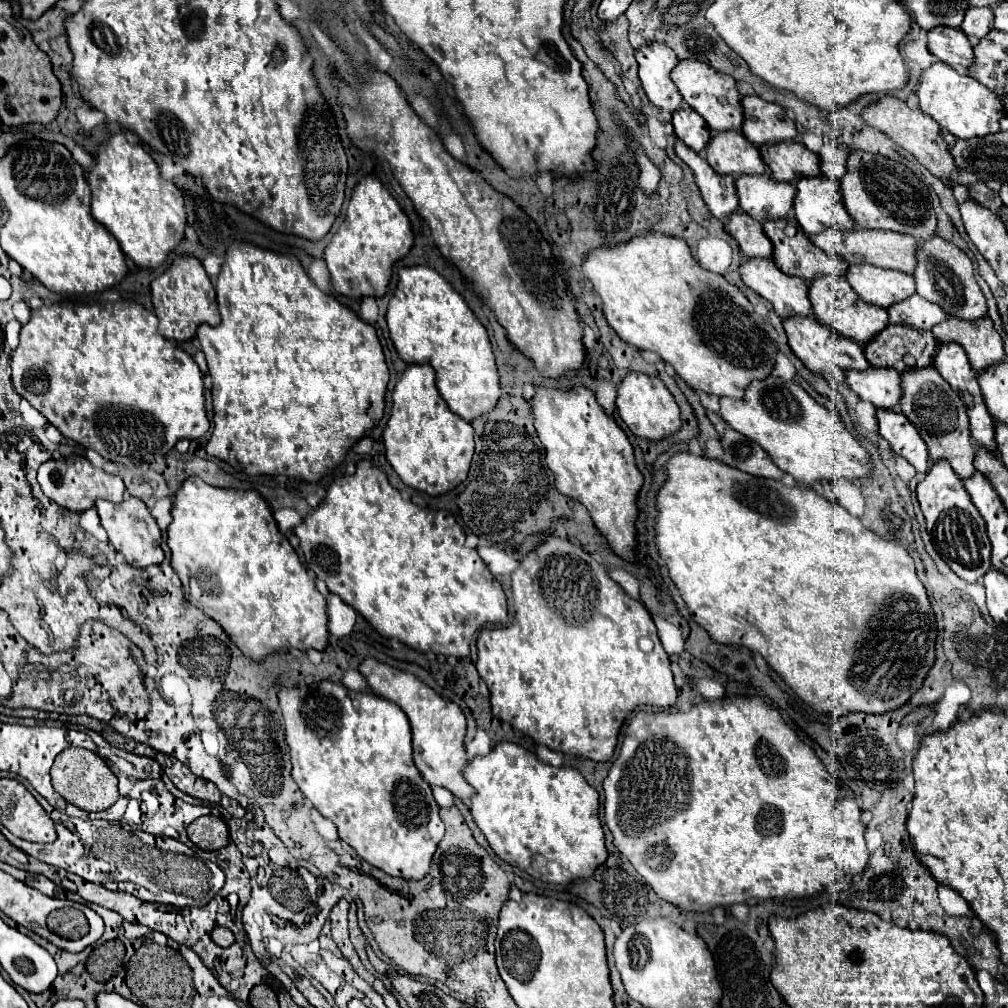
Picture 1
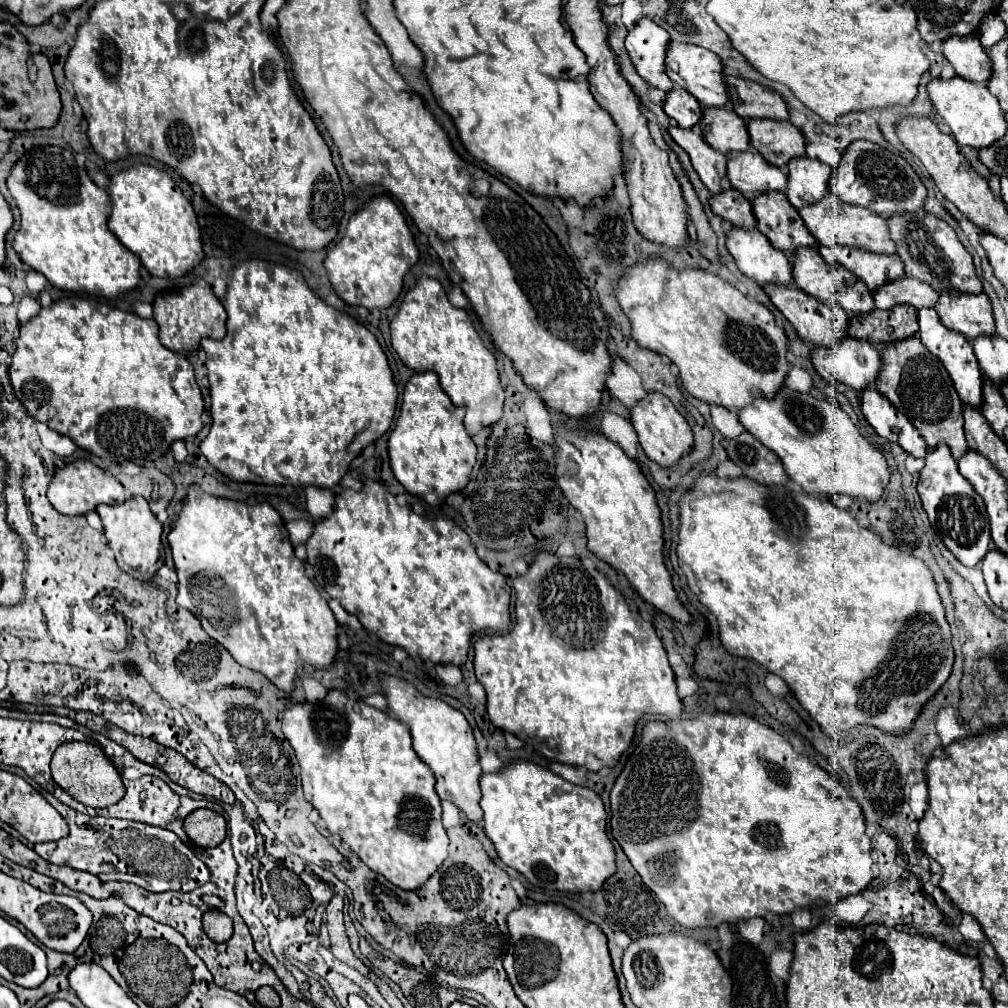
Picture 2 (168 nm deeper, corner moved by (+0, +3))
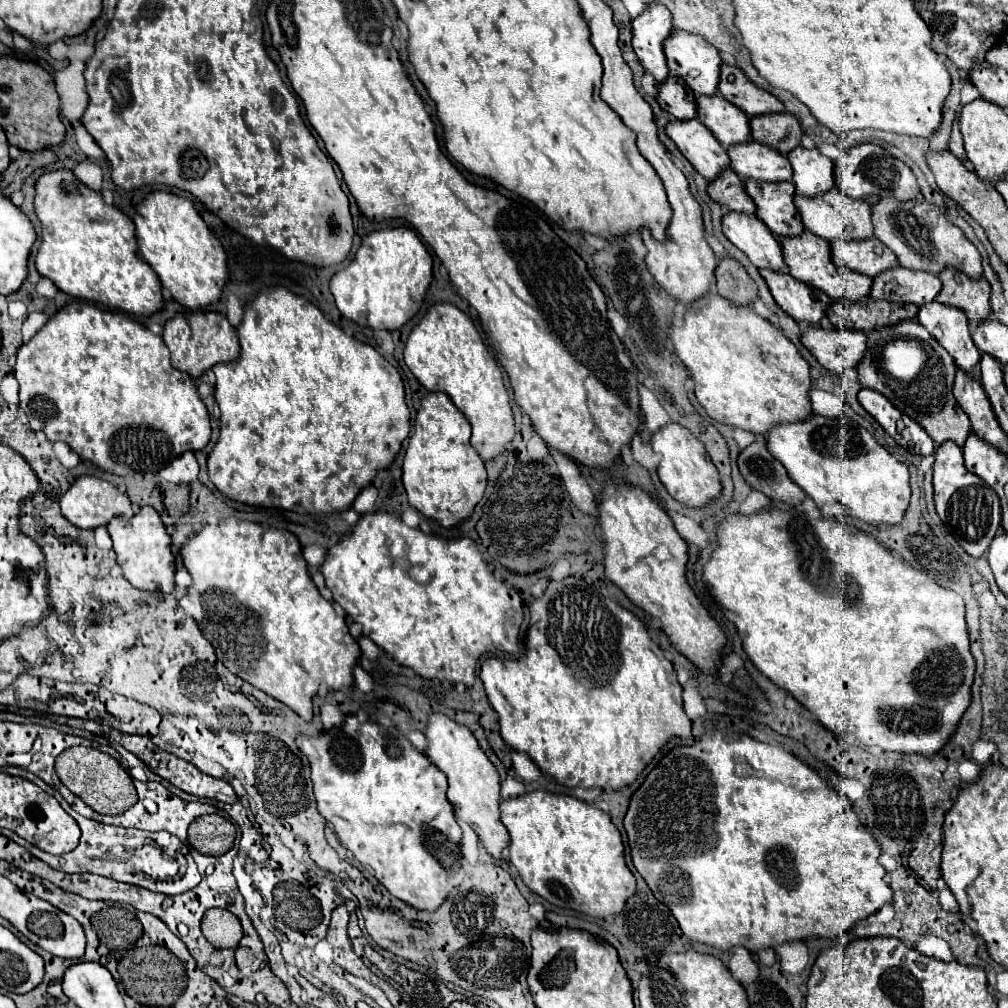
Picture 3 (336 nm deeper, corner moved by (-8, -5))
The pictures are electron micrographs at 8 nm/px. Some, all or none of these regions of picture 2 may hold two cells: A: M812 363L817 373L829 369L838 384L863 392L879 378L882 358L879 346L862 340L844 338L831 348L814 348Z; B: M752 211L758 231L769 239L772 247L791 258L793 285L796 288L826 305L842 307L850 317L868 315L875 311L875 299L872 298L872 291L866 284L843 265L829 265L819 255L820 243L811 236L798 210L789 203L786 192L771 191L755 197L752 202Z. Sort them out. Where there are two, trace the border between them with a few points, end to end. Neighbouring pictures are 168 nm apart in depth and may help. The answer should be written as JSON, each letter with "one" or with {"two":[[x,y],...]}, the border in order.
{"A":"one","B":{"two":[[817,248],[798,248],[789,257]]}}

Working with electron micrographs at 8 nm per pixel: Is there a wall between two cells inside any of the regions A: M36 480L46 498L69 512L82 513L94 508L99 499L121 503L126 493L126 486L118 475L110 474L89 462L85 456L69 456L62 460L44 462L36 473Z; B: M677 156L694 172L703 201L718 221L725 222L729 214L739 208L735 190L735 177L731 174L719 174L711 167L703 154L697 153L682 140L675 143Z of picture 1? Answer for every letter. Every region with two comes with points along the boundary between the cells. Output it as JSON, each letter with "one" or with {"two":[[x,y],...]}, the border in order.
{"A":"one","B":"one"}

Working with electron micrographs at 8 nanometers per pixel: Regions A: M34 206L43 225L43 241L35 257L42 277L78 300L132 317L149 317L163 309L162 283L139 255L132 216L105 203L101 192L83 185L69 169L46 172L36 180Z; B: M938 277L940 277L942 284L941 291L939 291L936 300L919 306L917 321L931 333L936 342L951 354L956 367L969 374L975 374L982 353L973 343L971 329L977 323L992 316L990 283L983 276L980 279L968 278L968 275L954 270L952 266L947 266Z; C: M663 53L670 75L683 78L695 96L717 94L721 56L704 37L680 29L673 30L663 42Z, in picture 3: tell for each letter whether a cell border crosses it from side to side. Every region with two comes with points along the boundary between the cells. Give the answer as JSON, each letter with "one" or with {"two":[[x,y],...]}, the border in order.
{"A":"one","B":{"two":[[936,300],[960,309],[971,328]]},"C":"one"}

